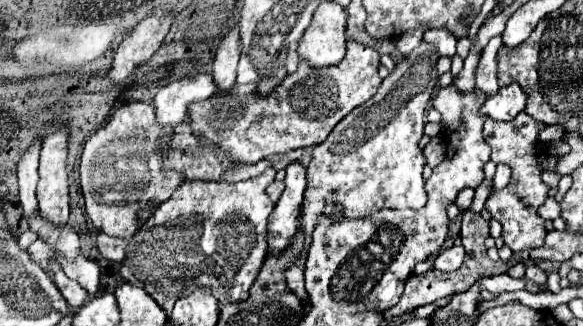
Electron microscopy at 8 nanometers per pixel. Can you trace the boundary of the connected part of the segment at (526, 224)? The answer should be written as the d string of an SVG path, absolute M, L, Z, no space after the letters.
M526 112L518 114L510 122L498 122L492 118L486 118L484 122L484 140L490 144L492 154L490 160L496 164L508 164L512 168L512 178L504 190L496 190L486 200L486 210L492 218L496 218L502 224L502 238L504 244L512 252L524 252L532 248L540 248L546 238L544 220L538 218L536 210L542 206L542 202L548 196L548 186L542 182L538 168L538 132L544 128L544 124L530 118Z

